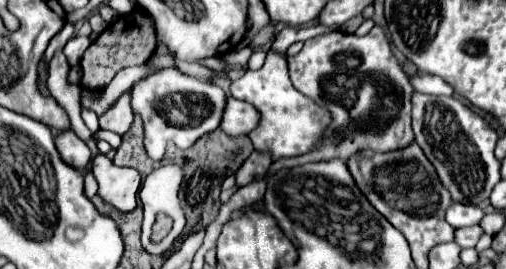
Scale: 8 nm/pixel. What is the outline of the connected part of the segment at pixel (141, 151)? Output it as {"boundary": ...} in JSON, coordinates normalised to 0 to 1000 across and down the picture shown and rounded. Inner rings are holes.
{"boundary":[[[275,431],[263,439],[263,461],[259,461],[255,491],[243,498],[243,528],[231,550],[231,572],[239,572],[239,617],[271,625],[283,662],[291,647],[298,647],[310,617],[318,617],[318,602],[302,602],[287,572],[287,550],[283,550],[283,454],[275,446]]]}

